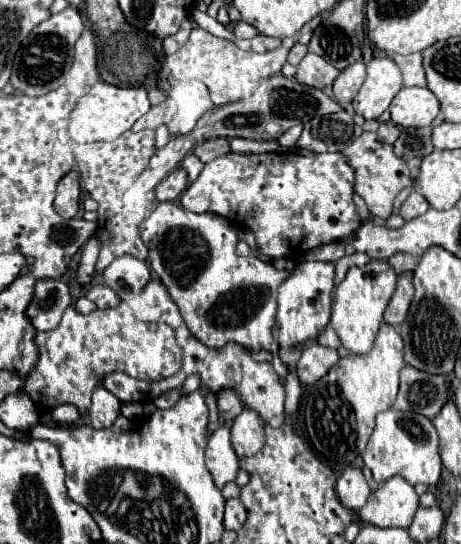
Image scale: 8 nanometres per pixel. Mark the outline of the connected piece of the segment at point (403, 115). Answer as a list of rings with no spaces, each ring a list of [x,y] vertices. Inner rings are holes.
[[[404,87],[392,99],[388,111],[396,125],[418,129],[428,127],[436,119],[440,103],[426,87]]]

